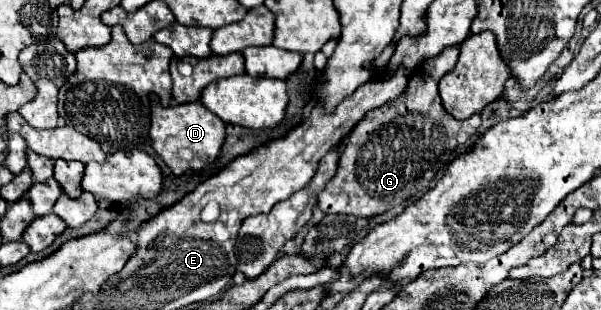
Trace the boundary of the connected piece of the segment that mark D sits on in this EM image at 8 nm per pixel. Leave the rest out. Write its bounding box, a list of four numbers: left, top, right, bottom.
[150,101,224,175]

